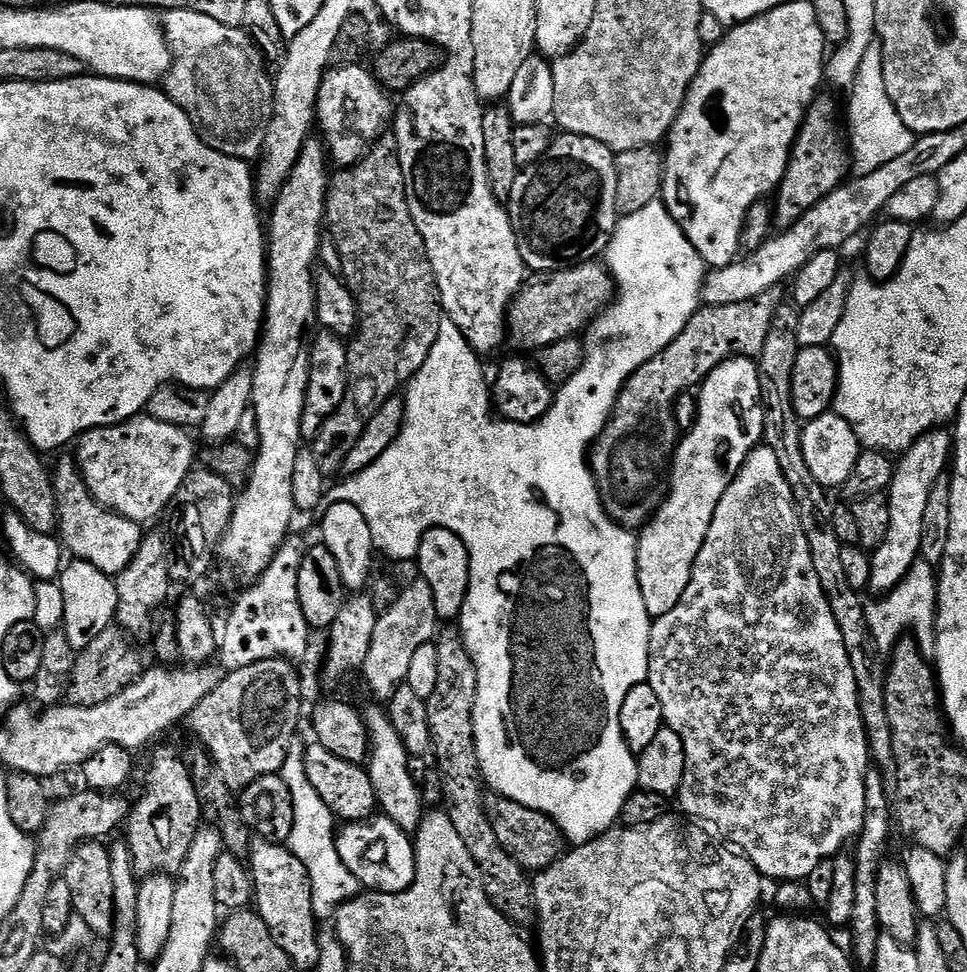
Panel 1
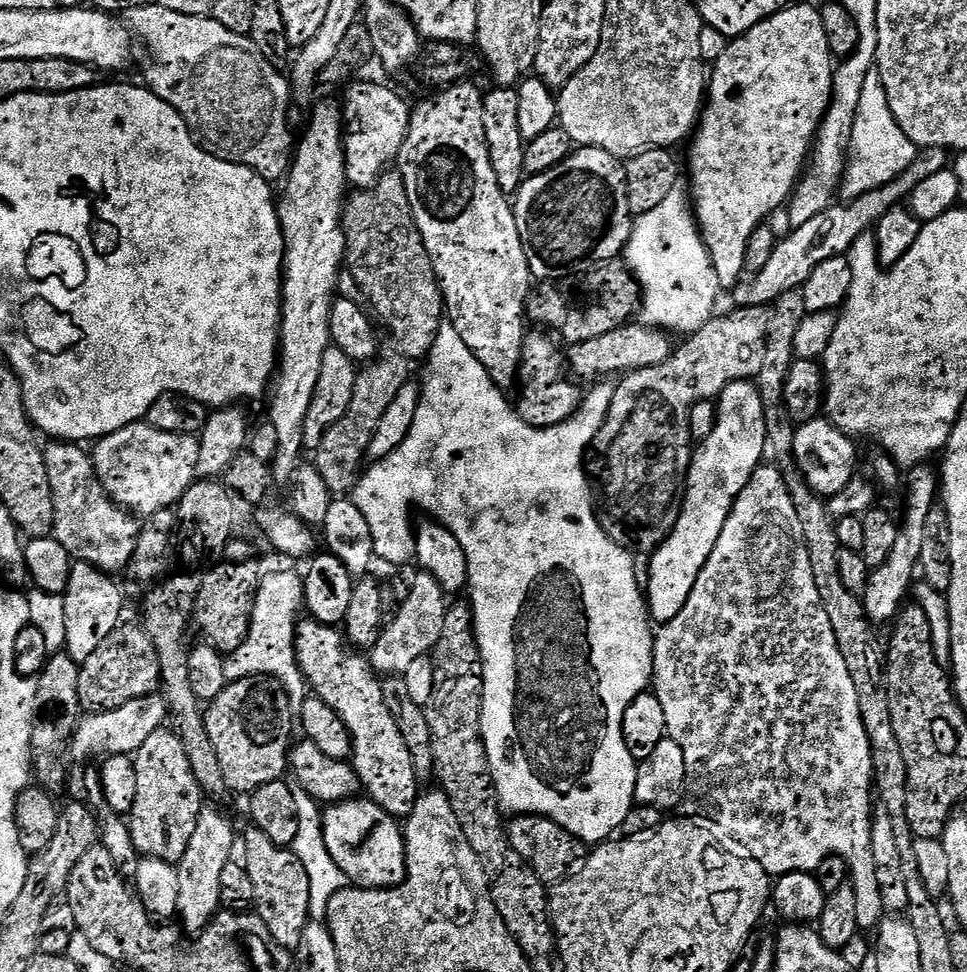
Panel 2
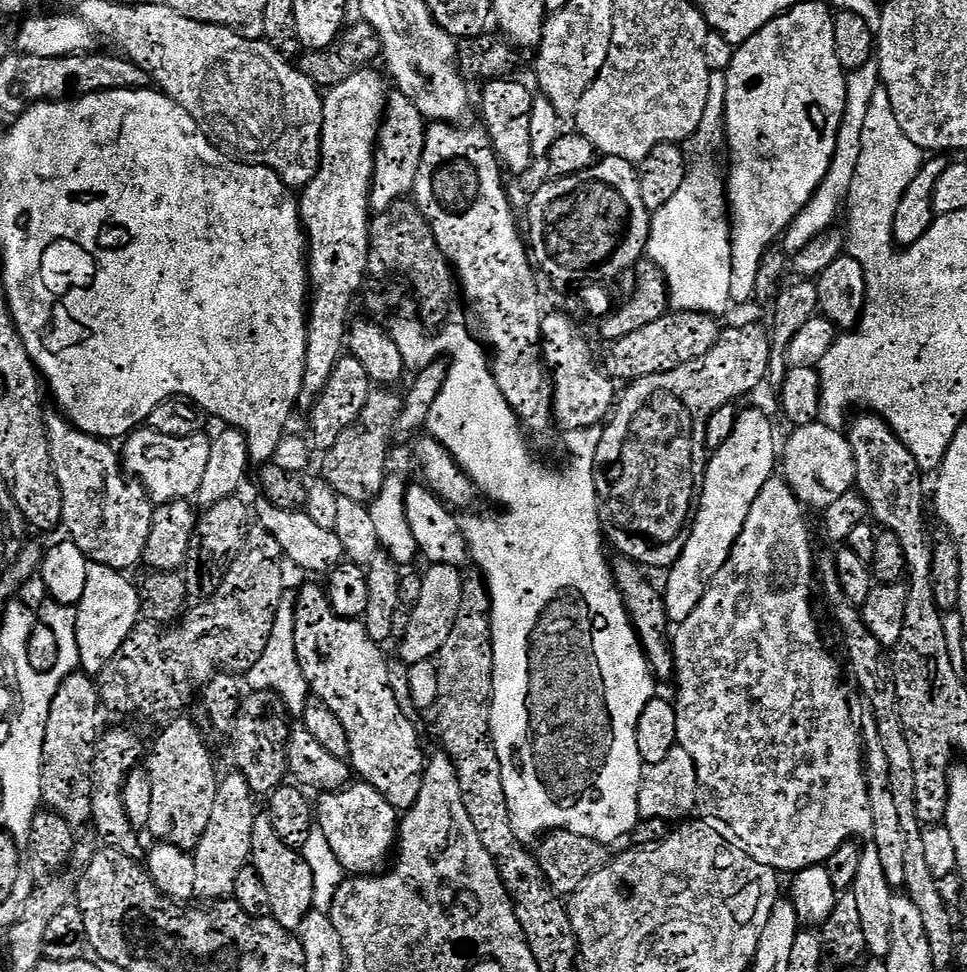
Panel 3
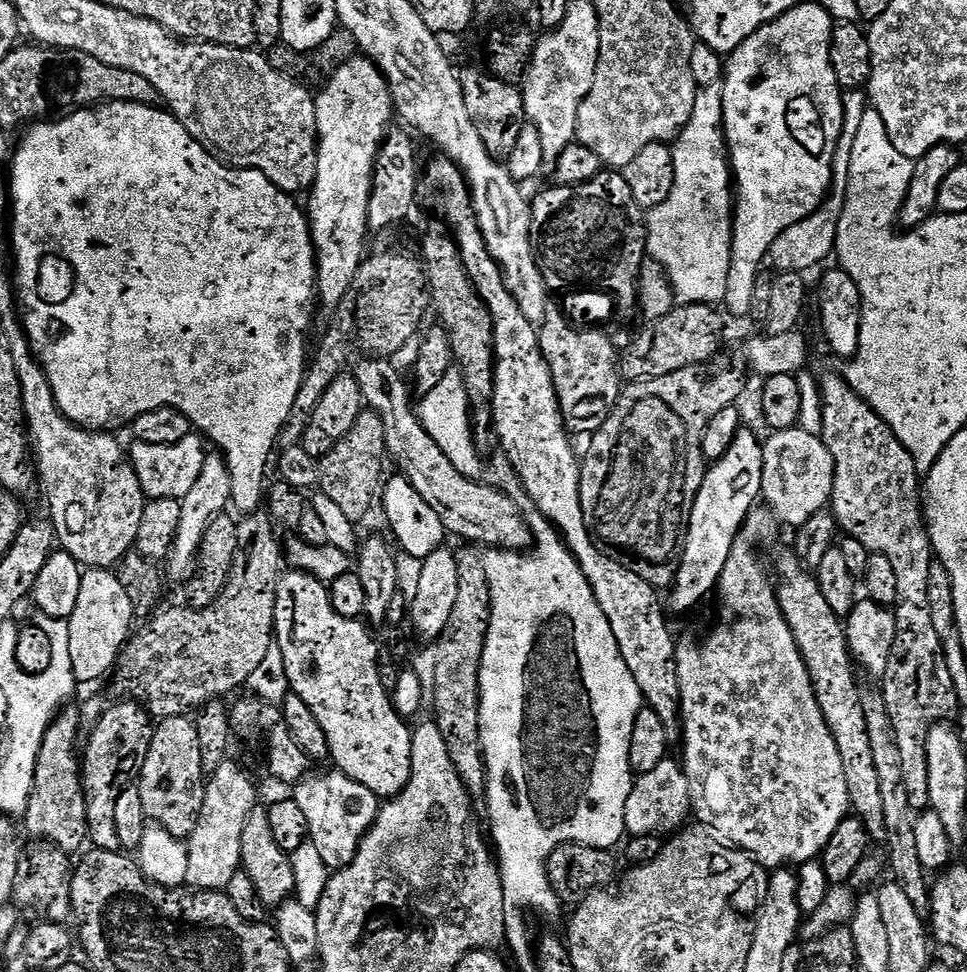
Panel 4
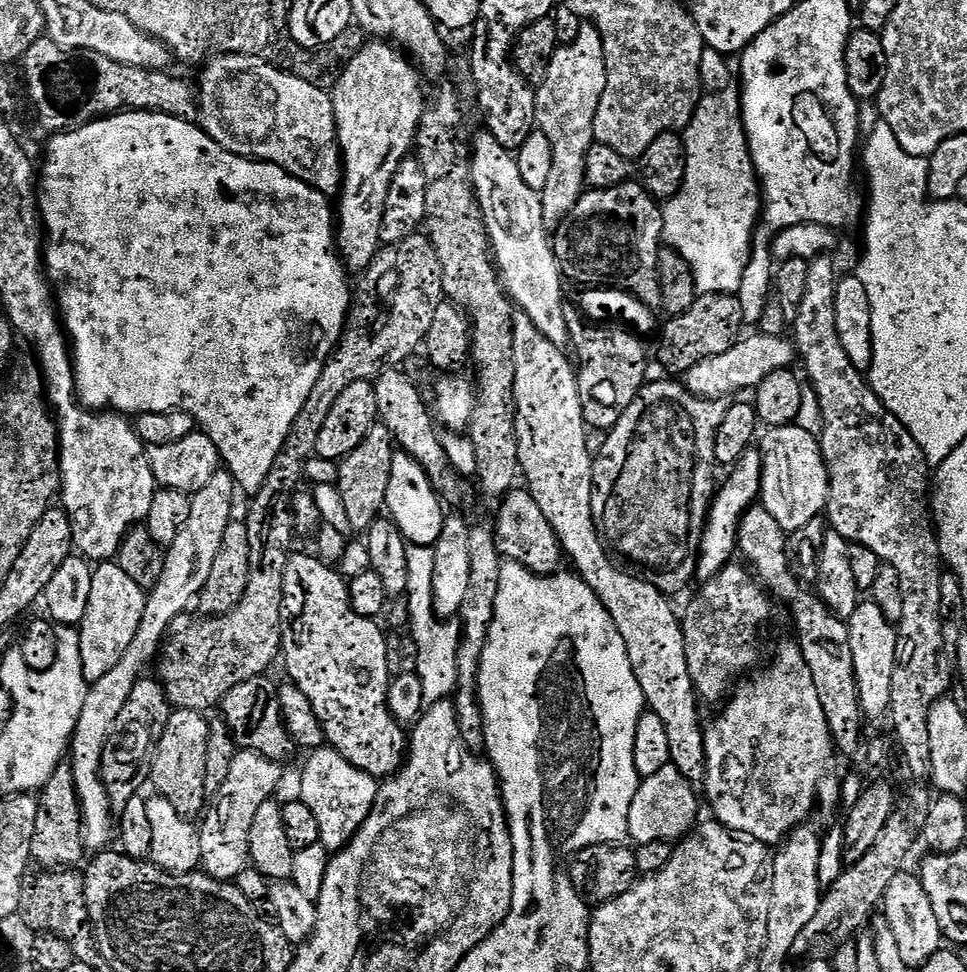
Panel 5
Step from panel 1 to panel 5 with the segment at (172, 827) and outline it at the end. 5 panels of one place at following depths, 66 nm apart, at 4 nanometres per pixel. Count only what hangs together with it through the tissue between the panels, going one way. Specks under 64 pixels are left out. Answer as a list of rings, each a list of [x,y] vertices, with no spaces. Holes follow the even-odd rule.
[[[185,708],[175,709],[171,713],[169,722],[166,723],[161,740],[157,742],[156,753],[151,760],[151,787],[156,787],[158,796],[170,802],[180,816],[191,822],[195,821],[195,816],[199,817],[206,808],[204,787],[209,721],[205,713]]]

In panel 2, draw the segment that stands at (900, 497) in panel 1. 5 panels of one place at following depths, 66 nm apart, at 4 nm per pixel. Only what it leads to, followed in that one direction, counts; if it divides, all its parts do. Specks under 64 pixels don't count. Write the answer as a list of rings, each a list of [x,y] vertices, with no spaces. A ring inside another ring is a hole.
[[[915,465],[906,476],[906,504],[908,506],[904,520],[900,522],[898,534],[892,550],[885,562],[873,569],[868,575],[868,582],[861,593],[861,600],[870,622],[881,626],[884,622],[891,623],[901,611],[905,596],[909,595],[915,581],[923,545],[923,531],[926,528],[927,515],[936,506],[938,498],[938,476],[929,465]],[[936,498],[936,500],[935,500]],[[902,602],[902,603],[901,603]]]

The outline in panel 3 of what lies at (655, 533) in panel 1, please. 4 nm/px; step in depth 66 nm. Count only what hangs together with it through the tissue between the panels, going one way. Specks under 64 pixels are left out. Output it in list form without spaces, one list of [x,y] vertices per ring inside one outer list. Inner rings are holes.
[[[741,411],[734,422],[733,432],[722,442],[720,448],[711,453],[712,457],[709,458],[708,465],[704,468],[704,476],[702,472],[702,479],[698,484],[698,499],[694,504],[694,515],[691,517],[690,527],[679,545],[678,555],[675,557],[677,560],[673,559],[667,569],[666,575],[668,577],[664,580],[664,588],[662,584],[664,612],[667,614],[669,621],[679,622],[687,618],[690,610],[694,610],[694,606],[700,601],[704,589],[708,587],[708,581],[712,579],[712,575],[728,559],[732,542],[736,539],[741,524],[744,523],[745,512],[748,511],[748,507],[752,504],[752,500],[758,494],[760,487],[767,480],[773,479],[772,460],[768,457],[768,451],[771,448],[771,422],[760,412]]]

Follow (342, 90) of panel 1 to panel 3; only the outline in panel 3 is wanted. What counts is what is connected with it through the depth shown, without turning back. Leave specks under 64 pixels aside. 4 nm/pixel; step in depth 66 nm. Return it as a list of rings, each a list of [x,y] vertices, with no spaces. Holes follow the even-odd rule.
[[[395,91],[387,97],[384,123],[376,134],[378,148],[375,147],[373,153],[372,189],[369,191],[369,207],[375,213],[388,211],[393,204],[399,203],[411,193],[416,177],[415,168],[419,164],[423,148],[421,138],[425,130],[425,119],[405,94]]]

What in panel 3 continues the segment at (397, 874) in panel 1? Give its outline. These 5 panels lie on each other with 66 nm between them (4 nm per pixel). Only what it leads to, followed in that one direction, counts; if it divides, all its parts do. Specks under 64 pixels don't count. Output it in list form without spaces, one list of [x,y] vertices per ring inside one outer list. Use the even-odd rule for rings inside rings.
[[[363,782],[349,783],[339,792],[325,792],[317,800],[320,801],[314,804],[314,820],[320,823],[320,832],[328,843],[327,851],[338,860],[341,869],[352,876],[379,873],[389,863],[390,853],[398,840],[397,809]]]

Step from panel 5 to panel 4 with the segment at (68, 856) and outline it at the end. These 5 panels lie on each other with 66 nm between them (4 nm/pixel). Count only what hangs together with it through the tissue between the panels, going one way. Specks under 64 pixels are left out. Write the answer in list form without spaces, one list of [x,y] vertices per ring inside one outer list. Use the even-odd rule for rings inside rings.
[[[68,704],[57,713],[56,718],[51,723],[39,756],[37,758],[37,768],[35,768],[33,789],[29,795],[28,812],[26,814],[25,831],[32,836],[31,839],[43,840],[47,843],[55,844],[57,848],[64,852],[75,854],[89,839],[90,827],[88,825],[88,798],[84,791],[83,765],[80,757],[80,726],[82,724],[82,714],[75,704]]]

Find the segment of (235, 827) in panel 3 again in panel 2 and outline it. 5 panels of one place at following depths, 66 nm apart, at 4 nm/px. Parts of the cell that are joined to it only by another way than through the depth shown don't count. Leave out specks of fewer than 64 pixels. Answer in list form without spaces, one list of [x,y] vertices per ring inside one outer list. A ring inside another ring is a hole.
[[[201,811],[198,826],[194,826],[194,835],[190,838],[190,846],[186,846],[186,854],[178,862],[178,924],[185,933],[191,934],[203,932],[216,913],[221,911],[222,870],[226,870],[233,859],[232,847],[238,844],[238,832],[236,836],[231,822],[220,812],[208,811]]]

